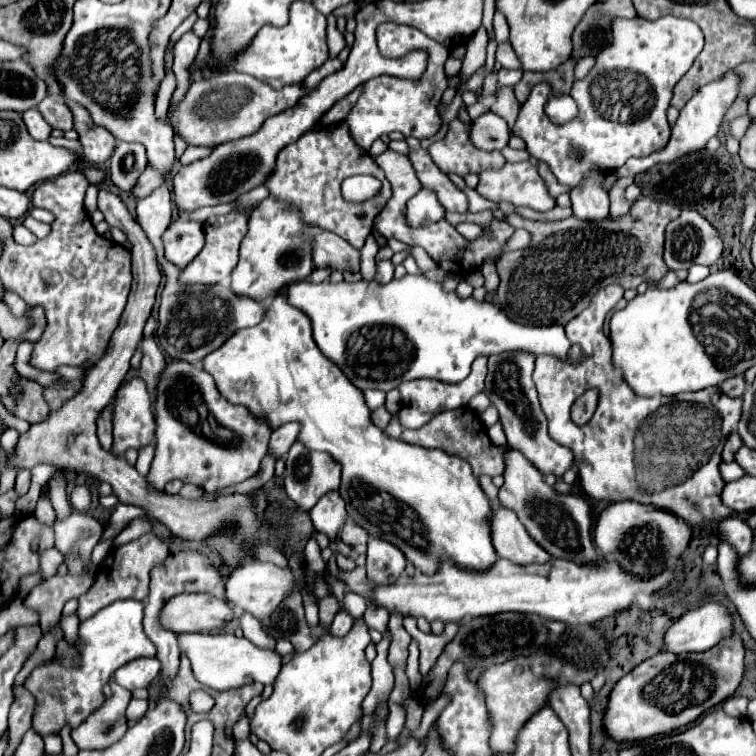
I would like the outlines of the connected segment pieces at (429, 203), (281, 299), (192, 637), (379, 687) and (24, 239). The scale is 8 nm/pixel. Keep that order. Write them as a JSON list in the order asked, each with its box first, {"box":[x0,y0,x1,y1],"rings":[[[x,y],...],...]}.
[{"box":[408,188,444,226],"rings":[[[422,188],[416,196],[410,198],[408,202],[408,222],[412,226],[422,226],[422,224],[432,224],[444,216],[444,208],[440,206],[436,192],[430,188]]]},{"box":[202,294,496,574],"rings":[[[276,294],[268,306],[262,322],[254,328],[244,328],[230,336],[226,344],[202,360],[204,370],[214,378],[222,398],[230,404],[248,408],[254,418],[262,418],[272,430],[286,422],[298,422],[298,442],[308,450],[326,452],[342,466],[340,496],[346,502],[348,516],[362,526],[370,536],[380,536],[396,544],[404,556],[424,574],[438,568],[440,556],[448,556],[456,564],[472,570],[486,570],[496,562],[496,552],[490,540],[486,518],[490,514],[490,500],[482,492],[478,480],[474,482],[472,470],[466,460],[448,456],[446,452],[420,448],[404,440],[386,436],[372,422],[372,412],[360,392],[346,376],[332,364],[312,340],[310,320],[286,302],[284,294]]]},{"box":[176,634,280,690],"rings":[[[176,634],[180,654],[184,654],[192,662],[192,672],[198,682],[212,690],[232,690],[252,682],[272,684],[276,674],[280,672],[280,656],[274,650],[262,650],[254,646],[244,636],[238,638],[234,634]]]},{"box":[362,637,394,716],"rings":[[[384,637],[376,643],[376,658],[372,662],[372,688],[362,702],[362,714],[370,716],[380,700],[388,700],[388,694],[394,686],[392,666],[388,664],[387,656],[390,640]]]},{"box":[14,224,36,244],"rings":[[[18,224],[18,226],[14,226],[14,240],[18,244],[34,244],[36,236],[30,230],[26,230],[22,224]]]}]

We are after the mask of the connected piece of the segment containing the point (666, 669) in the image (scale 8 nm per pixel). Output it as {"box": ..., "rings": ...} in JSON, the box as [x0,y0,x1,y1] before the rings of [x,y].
{"box":[602,638,744,742],"rings":[[[724,638],[700,654],[676,656],[660,652],[616,682],[602,718],[604,732],[614,742],[638,742],[684,728],[702,712],[732,696],[742,676],[744,646],[740,638]]]}

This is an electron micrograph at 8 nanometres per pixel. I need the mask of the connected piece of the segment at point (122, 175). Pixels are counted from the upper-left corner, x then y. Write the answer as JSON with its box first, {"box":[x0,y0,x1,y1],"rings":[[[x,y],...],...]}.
{"box":[110,142,146,192],"rings":[[[118,142],[110,158],[110,178],[120,188],[130,192],[140,172],[146,168],[146,148],[142,144]]]}

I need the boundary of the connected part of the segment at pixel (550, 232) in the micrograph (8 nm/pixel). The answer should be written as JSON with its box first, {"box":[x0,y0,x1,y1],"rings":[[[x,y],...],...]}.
{"box":[496,196,681,326],"rings":[[[640,196],[630,212],[620,220],[602,220],[600,224],[574,220],[574,216],[558,222],[534,222],[526,220],[518,214],[508,214],[504,220],[514,228],[526,228],[532,234],[532,242],[524,250],[506,252],[498,260],[498,276],[500,286],[496,290],[498,306],[506,312],[506,316],[524,326],[550,326],[560,324],[564,326],[568,320],[582,312],[592,294],[608,284],[620,284],[622,288],[636,288],[640,282],[658,282],[666,272],[666,264],[662,260],[664,250],[664,228],[676,219],[681,212],[680,206],[668,202],[656,202],[652,198]]]}

